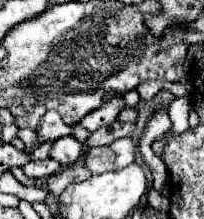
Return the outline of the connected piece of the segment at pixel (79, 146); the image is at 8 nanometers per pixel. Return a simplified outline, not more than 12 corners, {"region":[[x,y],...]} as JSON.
{"region":[[75,137],[55,141],[49,155],[61,165],[73,165],[83,153]]}

